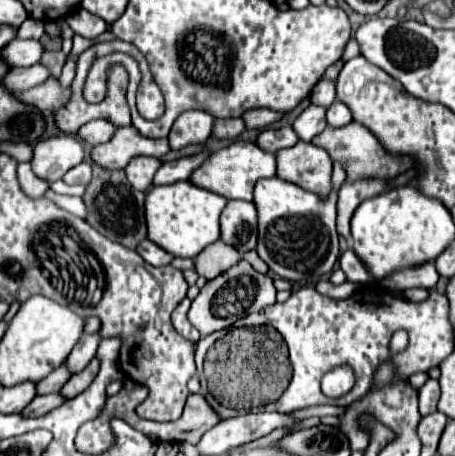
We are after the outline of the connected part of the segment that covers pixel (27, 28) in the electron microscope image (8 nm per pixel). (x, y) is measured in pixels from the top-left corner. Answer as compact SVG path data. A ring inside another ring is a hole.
M27 18L27 20L19 26L19 38L35 38L35 40L39 40L43 34L45 34L45 24L42 20Z

